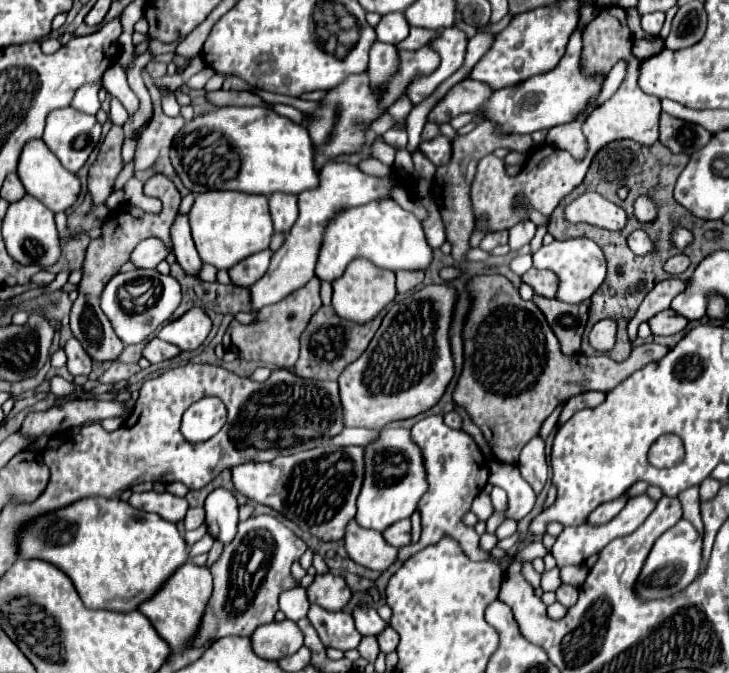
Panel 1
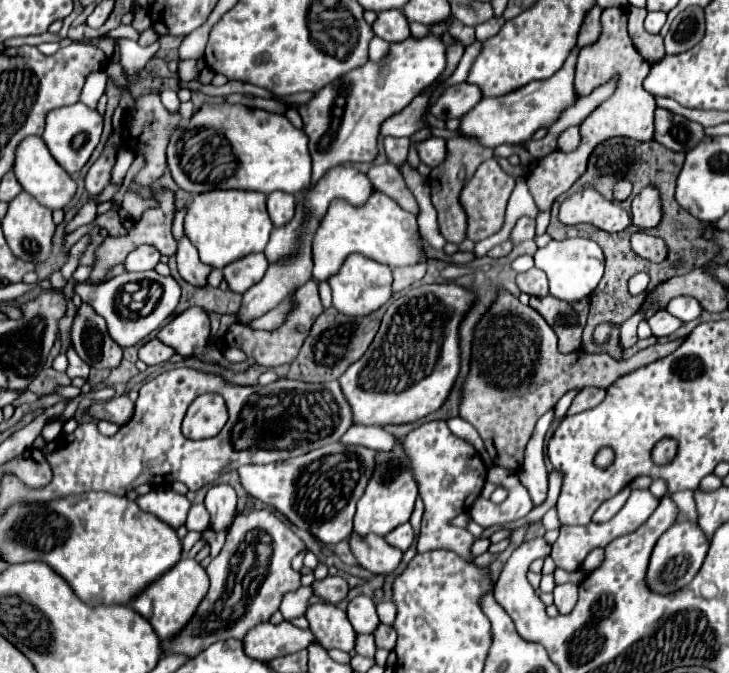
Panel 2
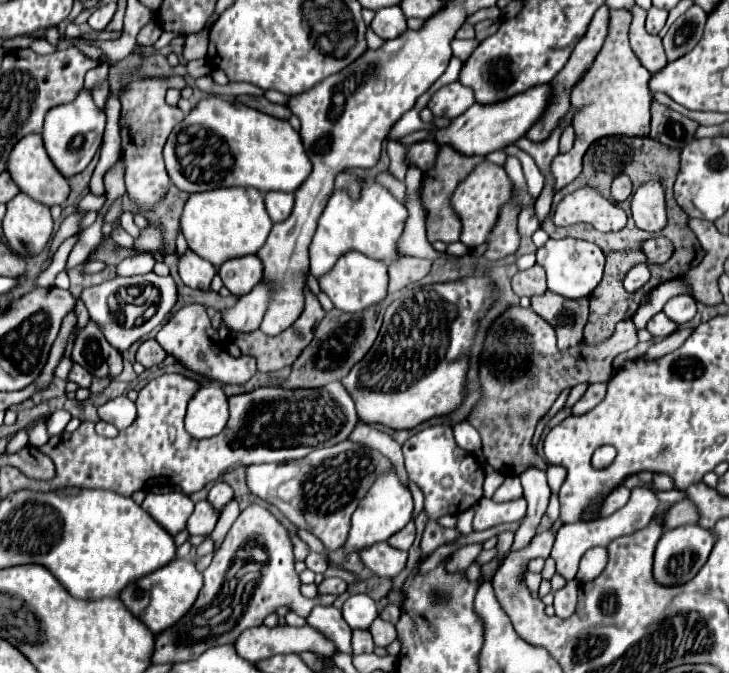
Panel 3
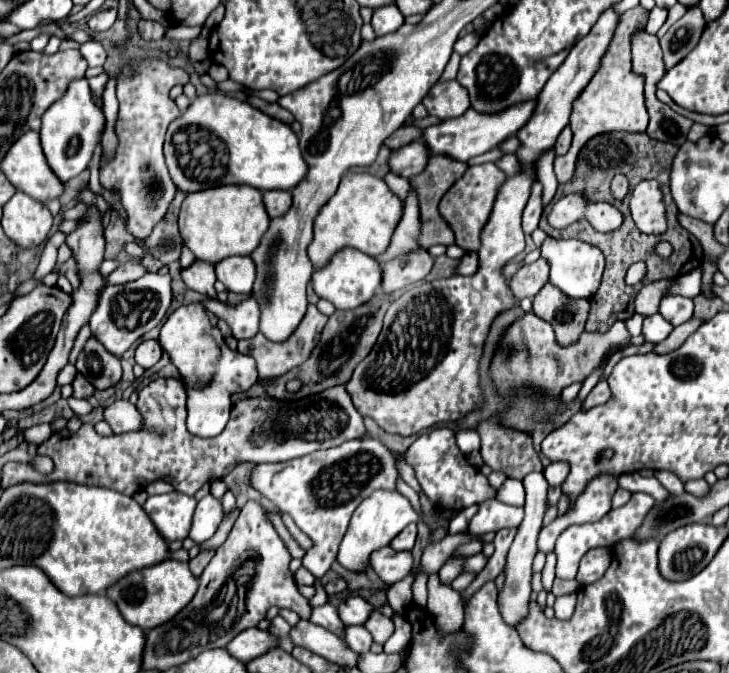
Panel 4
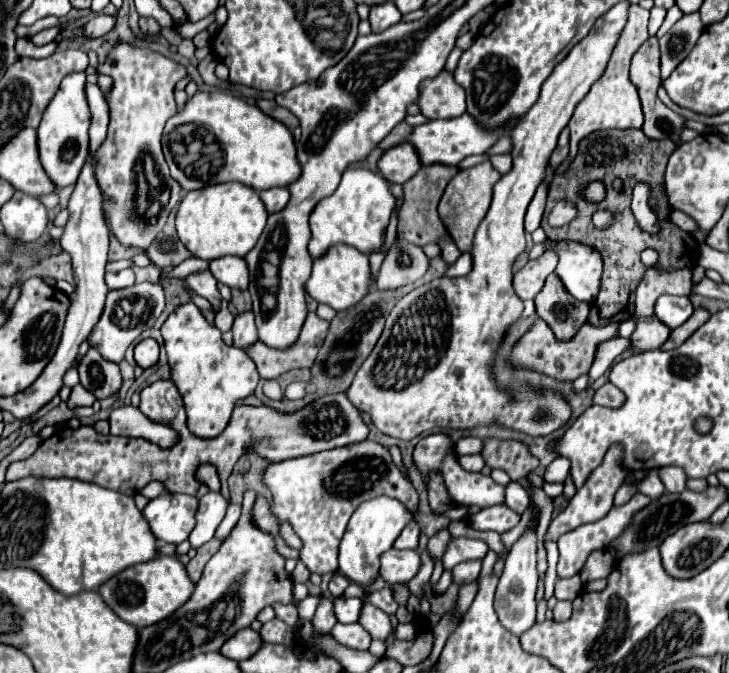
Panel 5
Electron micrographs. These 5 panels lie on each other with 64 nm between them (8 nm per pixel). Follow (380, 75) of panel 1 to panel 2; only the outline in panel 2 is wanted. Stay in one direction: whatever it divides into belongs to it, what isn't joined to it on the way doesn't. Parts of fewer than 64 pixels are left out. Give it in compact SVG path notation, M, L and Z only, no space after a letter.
M374 36L372 40L370 40L369 44L369 59L370 60L380 60L380 56L386 56L386 52L388 52L388 42L386 40L382 40L382 38L378 38L378 36Z

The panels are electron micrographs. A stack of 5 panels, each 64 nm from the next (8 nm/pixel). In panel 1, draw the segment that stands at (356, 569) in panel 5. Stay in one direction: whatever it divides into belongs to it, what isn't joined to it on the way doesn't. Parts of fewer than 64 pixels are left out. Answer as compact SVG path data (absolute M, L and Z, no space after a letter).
M388 428L382 430L378 442L366 446L366 476L358 496L356 522L362 528L384 532L398 520L410 518L418 500L426 492L426 470L418 446L410 440L410 430Z

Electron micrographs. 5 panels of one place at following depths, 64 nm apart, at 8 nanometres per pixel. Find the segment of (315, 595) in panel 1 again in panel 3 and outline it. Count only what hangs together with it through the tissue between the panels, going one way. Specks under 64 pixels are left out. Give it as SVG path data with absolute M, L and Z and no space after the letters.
M326 578L320 586L318 592L320 594L342 594L346 590L346 582L340 578Z

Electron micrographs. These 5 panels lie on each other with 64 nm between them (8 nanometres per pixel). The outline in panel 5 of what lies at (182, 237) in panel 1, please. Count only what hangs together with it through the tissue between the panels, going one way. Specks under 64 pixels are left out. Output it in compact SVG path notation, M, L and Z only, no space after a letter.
M206 270L206 272L200 272L200 274L192 274L186 278L186 284L202 298L206 298L210 304L212 304L212 312L216 314L220 308L222 308L222 296L218 292L218 282L214 280L214 276Z

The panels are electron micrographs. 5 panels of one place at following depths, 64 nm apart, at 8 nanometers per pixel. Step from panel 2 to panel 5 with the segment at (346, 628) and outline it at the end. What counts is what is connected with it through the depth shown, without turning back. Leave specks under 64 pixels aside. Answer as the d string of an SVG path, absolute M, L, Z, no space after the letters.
M326 596L320 598L320 604L316 608L312 624L314 624L314 632L322 632L322 636L330 634L332 626L336 624L336 616L332 612L332 600L330 598L326 598Z

